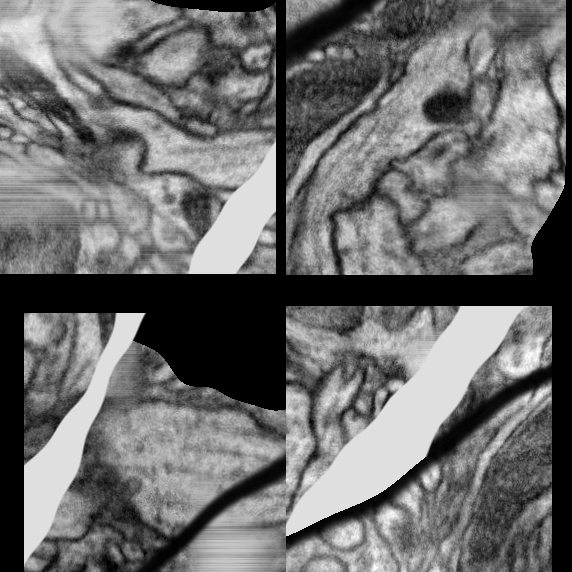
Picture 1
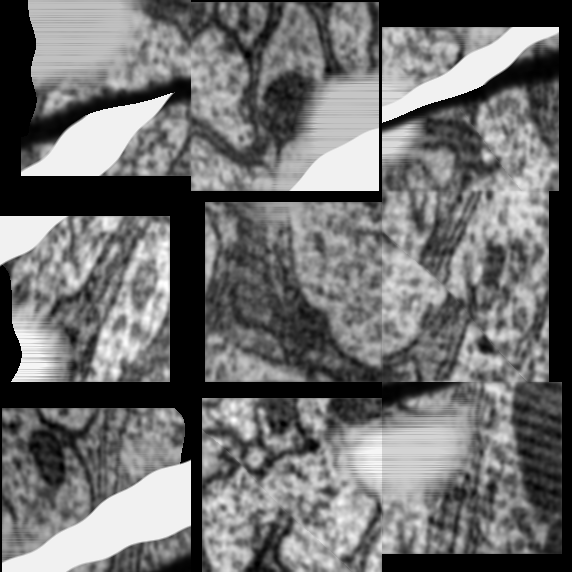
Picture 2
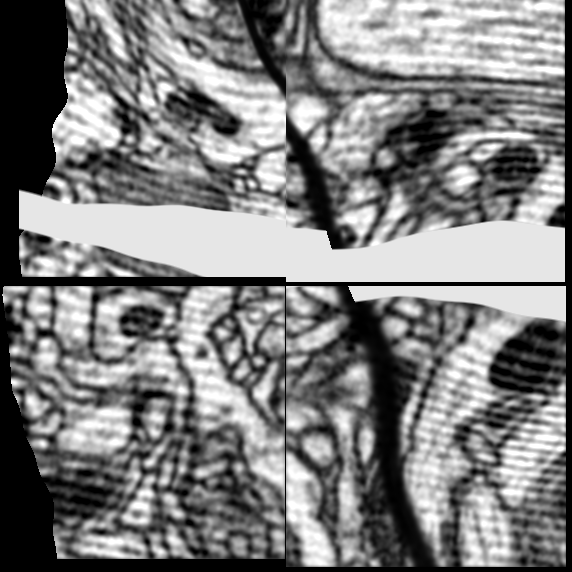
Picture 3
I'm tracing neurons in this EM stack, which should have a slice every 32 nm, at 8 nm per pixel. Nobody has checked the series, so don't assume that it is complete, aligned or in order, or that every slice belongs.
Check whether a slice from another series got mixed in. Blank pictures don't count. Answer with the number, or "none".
2

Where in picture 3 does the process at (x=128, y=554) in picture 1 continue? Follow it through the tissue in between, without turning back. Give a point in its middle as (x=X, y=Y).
(x=441, y=101)

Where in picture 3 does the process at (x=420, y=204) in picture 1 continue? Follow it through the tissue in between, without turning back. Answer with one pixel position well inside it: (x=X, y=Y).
(x=475, y=444)

